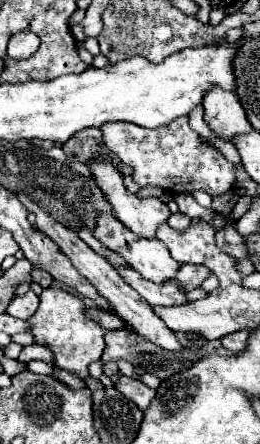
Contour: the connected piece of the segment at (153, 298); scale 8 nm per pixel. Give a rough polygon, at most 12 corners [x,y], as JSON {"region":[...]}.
{"region":[[133,267],[117,269],[149,305],[185,305],[179,281],[157,285]]}

